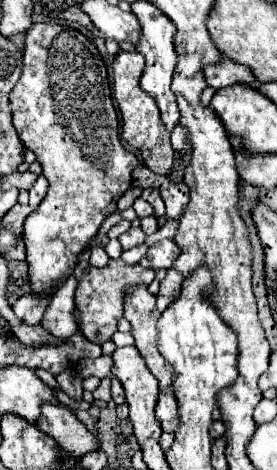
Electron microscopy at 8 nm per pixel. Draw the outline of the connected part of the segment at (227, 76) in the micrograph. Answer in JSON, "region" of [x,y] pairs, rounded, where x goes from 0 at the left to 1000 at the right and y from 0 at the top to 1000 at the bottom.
{"region":[[[805,123],[805,136],[769,136],[740,145],[740,162],[747,162],[747,179],[776,191],[841,183],[841,179],[884,179],[928,191],[928,170],[913,162],[913,149],[856,136],[827,123]]]}

